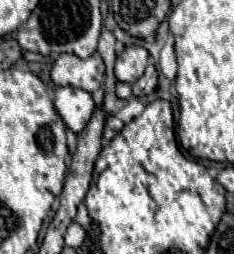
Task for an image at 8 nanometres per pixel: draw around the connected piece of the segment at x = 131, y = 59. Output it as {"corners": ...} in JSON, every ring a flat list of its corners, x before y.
{"corners":[[127,46,125,52,115,62,115,78,117,78,117,82,135,84,137,78,147,68,147,60,149,60,149,54,147,54,145,48]]}

